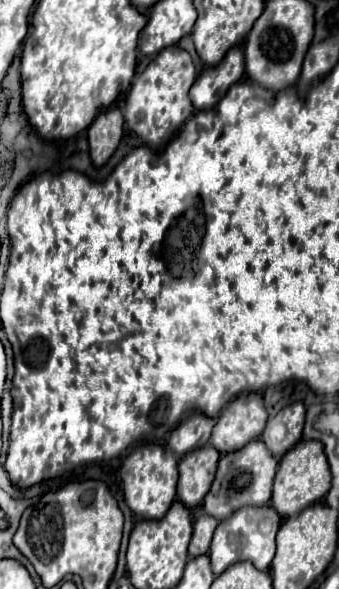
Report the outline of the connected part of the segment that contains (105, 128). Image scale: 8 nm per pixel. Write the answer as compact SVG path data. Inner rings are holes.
M118 108L102 110L100 116L88 128L90 158L96 168L104 166L120 144L124 134L124 118Z

